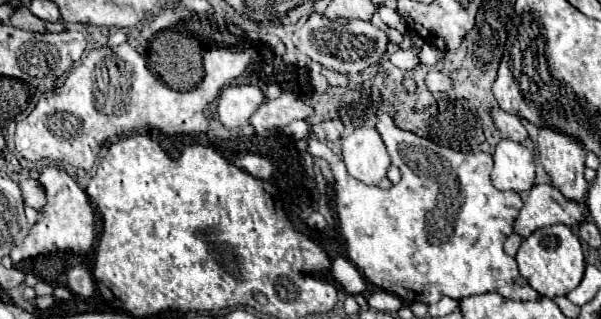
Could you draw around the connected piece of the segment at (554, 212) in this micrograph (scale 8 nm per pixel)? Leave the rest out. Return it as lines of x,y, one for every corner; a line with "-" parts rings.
535,185
515,221
515,233
527,237
535,229
555,223
575,227
581,219
585,221
585,209
581,205
567,201
553,185

